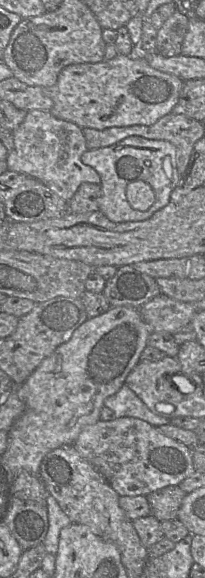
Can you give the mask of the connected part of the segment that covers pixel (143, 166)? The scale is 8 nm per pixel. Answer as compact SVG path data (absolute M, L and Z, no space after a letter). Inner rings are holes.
M130 136L108 147L87 150L81 156L81 160L100 175L102 195L99 210L115 223L149 219L155 212L169 203L171 194L180 181L176 162L176 148L164 140ZM136 180L147 182L156 195L153 205L145 211L132 208L126 197L127 186Z

